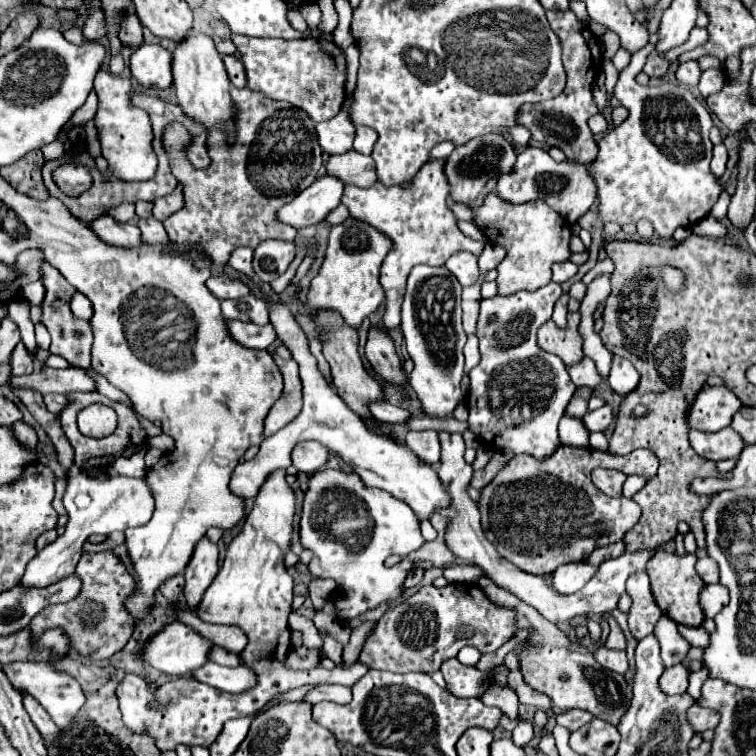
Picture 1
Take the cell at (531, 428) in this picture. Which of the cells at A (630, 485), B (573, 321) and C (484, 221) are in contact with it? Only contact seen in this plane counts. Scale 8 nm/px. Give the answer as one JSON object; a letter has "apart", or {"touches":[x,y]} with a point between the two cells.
{"A":"apart","B":{"touches":[548,351]},"C":{"touches":[525,289]}}

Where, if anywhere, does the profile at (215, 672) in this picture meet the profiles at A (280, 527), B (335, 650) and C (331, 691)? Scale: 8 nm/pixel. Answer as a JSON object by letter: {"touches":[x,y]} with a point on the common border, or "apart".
{"A":{"touches":[228,691]},"B":"apart","C":"apart"}

